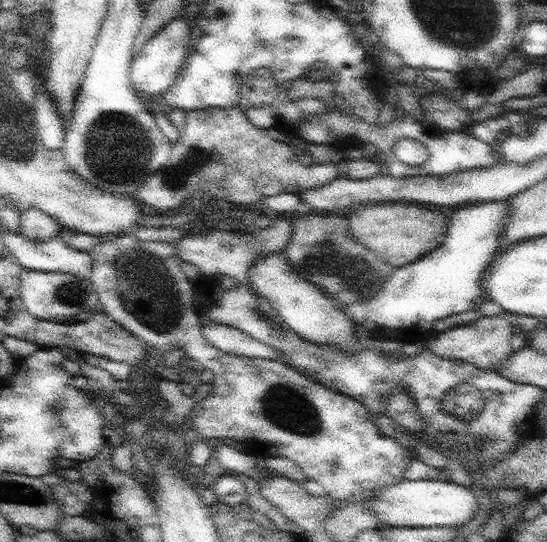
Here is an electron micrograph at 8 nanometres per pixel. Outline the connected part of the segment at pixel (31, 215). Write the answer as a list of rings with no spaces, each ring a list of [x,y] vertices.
[[[31,207],[21,212],[19,235],[32,241],[47,241],[59,235],[58,221],[45,211]]]

